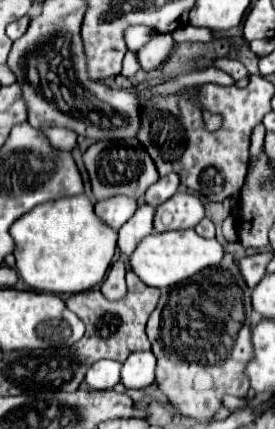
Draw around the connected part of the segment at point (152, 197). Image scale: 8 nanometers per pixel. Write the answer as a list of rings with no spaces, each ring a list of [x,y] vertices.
[[[170,173],[166,177],[160,177],[148,191],[146,191],[146,203],[152,207],[162,205],[168,201],[180,187],[180,177],[176,173]]]

